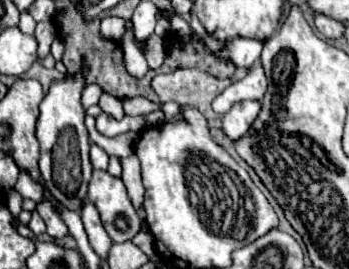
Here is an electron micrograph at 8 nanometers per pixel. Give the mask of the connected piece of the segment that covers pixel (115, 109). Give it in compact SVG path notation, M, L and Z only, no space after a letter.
M103 93L103 95L101 95L101 109L103 109L107 115L115 117L115 119L121 119L121 117L125 115L125 113L123 113L123 103L121 103L117 97L109 95L109 93Z

